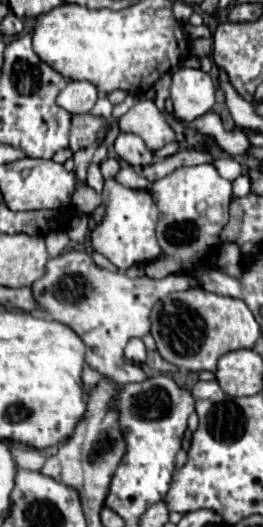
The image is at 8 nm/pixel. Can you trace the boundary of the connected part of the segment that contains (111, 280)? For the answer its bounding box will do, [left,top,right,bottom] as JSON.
[32,250,198,388]

